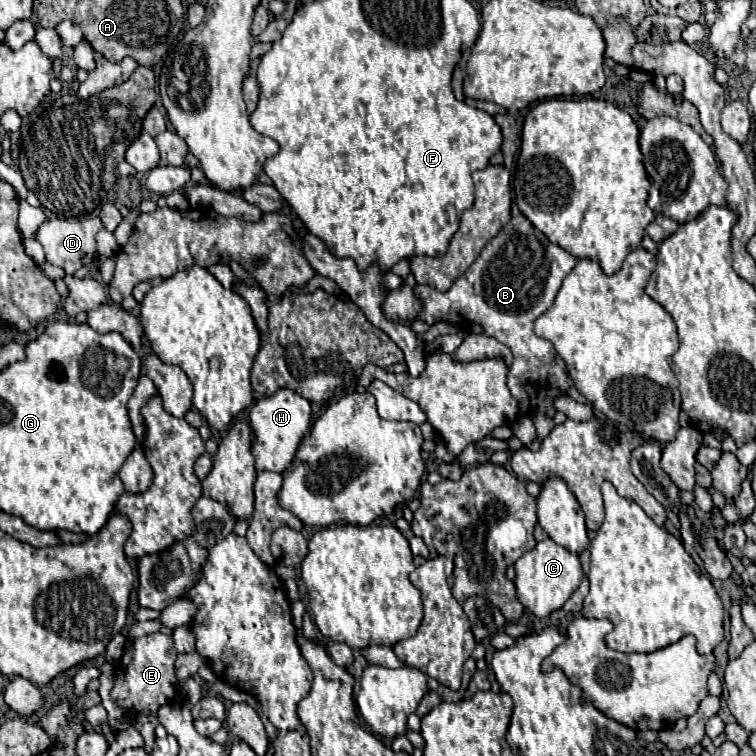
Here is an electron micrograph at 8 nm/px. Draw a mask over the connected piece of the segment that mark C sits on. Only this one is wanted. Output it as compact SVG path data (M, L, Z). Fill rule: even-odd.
M550 537L540 541L532 551L526 551L516 563L516 593L520 603L530 609L536 617L548 617L552 611L560 609L570 595L578 589L584 579L580 557L566 547L554 543Z

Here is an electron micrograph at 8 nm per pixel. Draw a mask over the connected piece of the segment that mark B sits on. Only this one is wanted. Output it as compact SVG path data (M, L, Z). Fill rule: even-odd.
M514 215L510 223L506 223L502 231L484 245L480 257L446 293L428 285L416 285L416 295L424 303L418 319L430 325L436 321L448 321L464 331L472 331L472 321L478 321L486 335L504 343L514 355L508 371L508 389L518 401L518 411L526 417L554 417L554 401L574 383L568 375L566 363L554 351L554 345L536 337L534 319L552 307L562 279L574 269L574 265L574 255L550 243L524 215Z

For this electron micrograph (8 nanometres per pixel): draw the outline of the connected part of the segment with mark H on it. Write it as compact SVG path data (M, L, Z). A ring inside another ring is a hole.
M280 389L272 397L264 397L254 403L248 419L250 419L250 427L254 431L254 439L256 439L252 445L252 453L254 453L258 471L282 473L290 465L290 461L298 449L298 443L310 429L310 413L312 413L310 403L290 389Z

